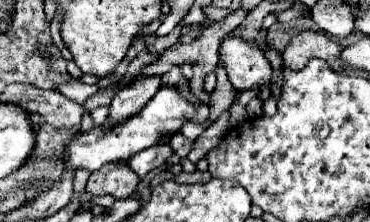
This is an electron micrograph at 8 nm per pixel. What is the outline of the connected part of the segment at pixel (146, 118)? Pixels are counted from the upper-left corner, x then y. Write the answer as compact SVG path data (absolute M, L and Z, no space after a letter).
M162 86L156 92L156 96L138 112L138 116L132 116L130 120L114 128L108 128L108 130L94 126L88 134L78 134L78 132L72 134L72 138L62 150L62 154L68 154L68 160L64 162L70 162L72 170L86 168L88 172L94 172L102 164L116 162L116 160L128 160L140 150L158 144L166 134L178 132L186 122L204 122L206 116L208 116L208 104L194 106L174 86Z

